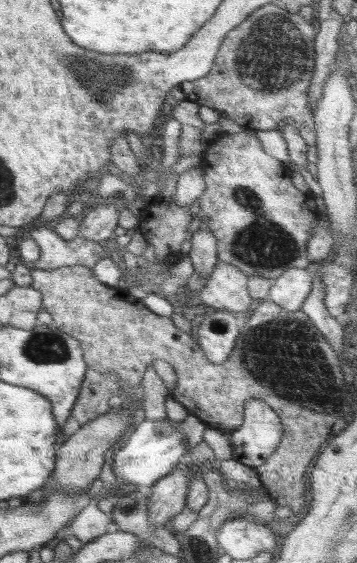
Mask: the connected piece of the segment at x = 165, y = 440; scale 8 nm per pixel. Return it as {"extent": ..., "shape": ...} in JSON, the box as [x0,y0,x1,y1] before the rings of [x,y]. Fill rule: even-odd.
{"extent":[113,414,206,490],"shape":[[[189,414],[182,421],[140,418],[127,436],[124,446],[114,449],[113,452],[113,472],[118,485],[134,484],[147,490],[182,464],[186,450],[191,451],[196,445],[203,443],[204,430],[206,425],[196,416]]]}

